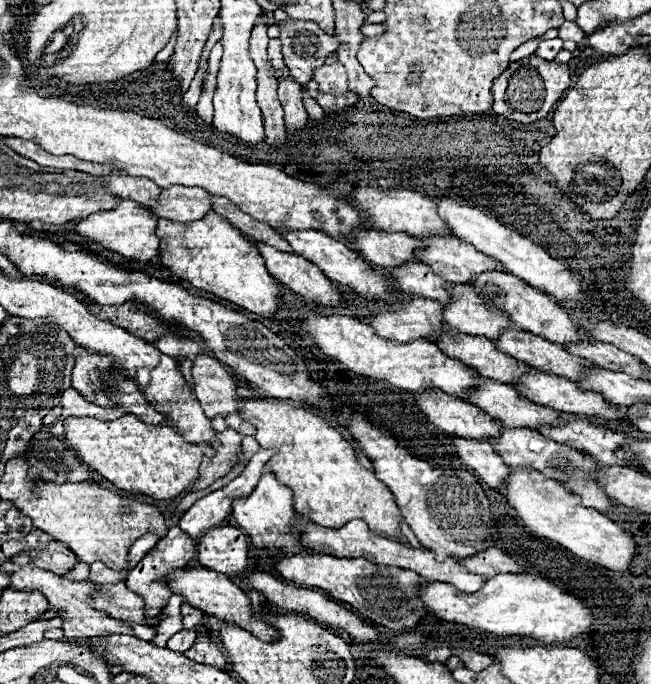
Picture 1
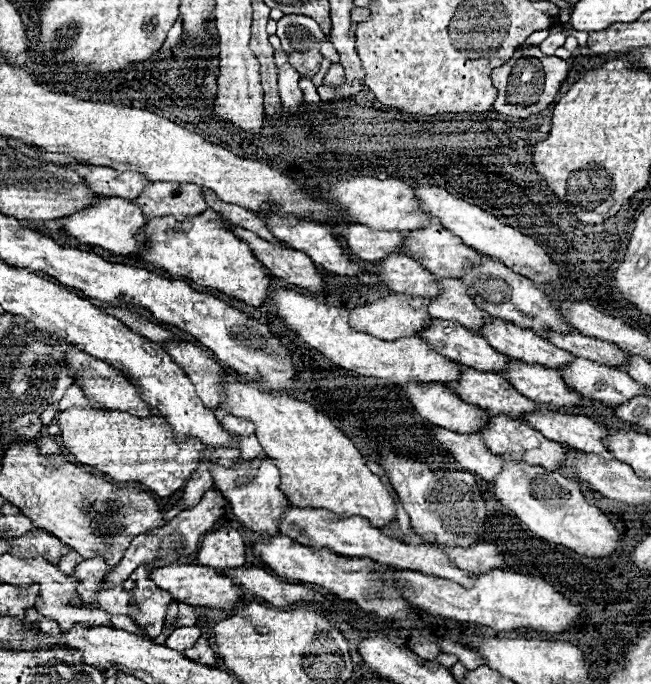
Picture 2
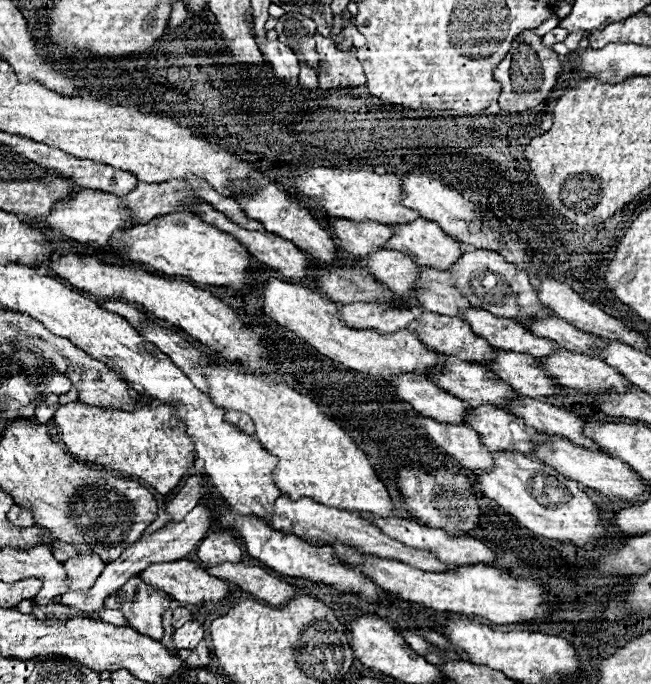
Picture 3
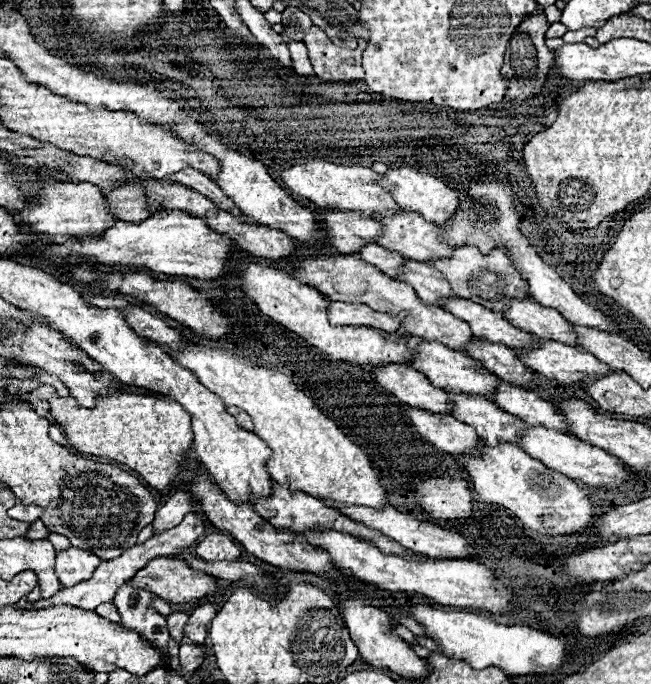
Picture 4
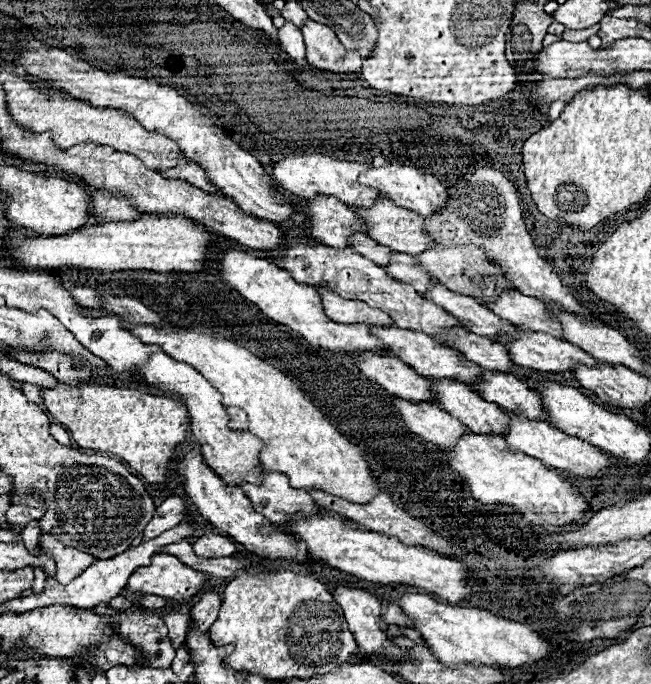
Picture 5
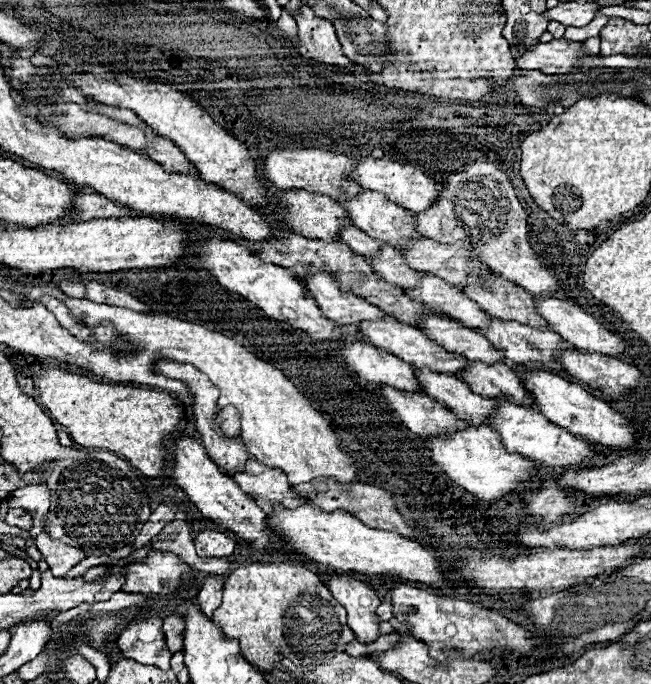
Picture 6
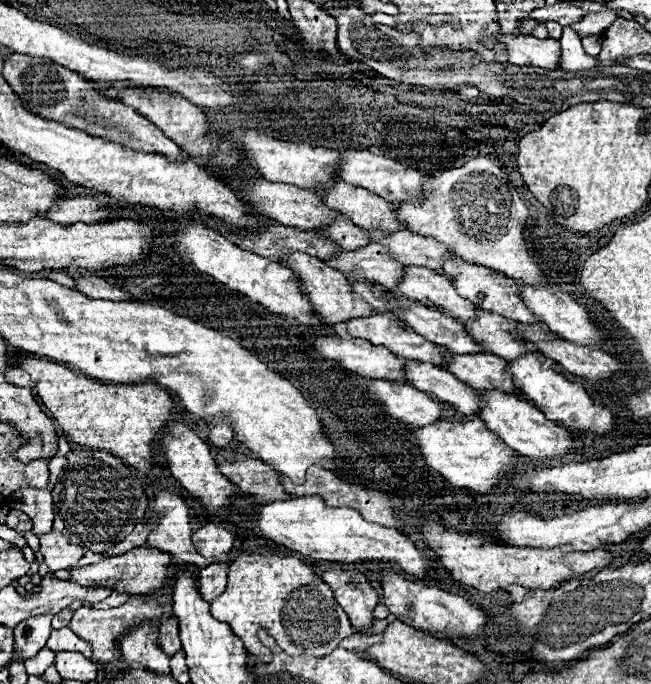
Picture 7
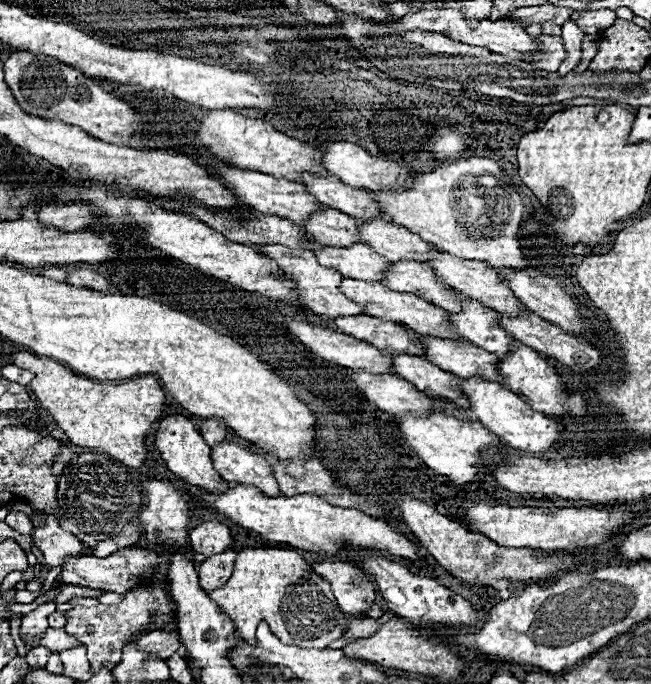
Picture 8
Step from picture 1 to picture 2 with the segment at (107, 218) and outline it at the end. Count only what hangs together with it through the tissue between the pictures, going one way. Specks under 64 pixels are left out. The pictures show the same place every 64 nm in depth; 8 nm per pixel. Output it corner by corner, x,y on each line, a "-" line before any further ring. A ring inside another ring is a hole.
118,196
98,198
88,208
82,208
82,210
72,212
70,216
58,218
58,222
68,236
72,236
84,244
102,246
114,254
134,254
136,248
140,248
140,238
136,236
136,232
140,232
140,228
146,224
142,210
136,204
132,204
130,200
122,200

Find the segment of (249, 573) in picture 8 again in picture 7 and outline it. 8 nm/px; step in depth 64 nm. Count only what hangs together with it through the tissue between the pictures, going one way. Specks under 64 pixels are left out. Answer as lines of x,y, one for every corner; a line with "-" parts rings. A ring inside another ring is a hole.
242,554
230,564
226,590
212,600
212,614
230,624
234,634
244,642
244,648
268,660
268,648
258,640
258,628
266,628
270,636
280,642
280,648
292,656
322,656
336,650
336,646
352,634
352,624
326,582
312,572
296,556
282,554

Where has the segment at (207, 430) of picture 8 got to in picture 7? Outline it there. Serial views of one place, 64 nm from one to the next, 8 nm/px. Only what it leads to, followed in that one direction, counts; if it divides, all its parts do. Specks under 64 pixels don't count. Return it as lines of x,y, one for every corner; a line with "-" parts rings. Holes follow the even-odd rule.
208,424
208,440
212,446
228,446
234,438
234,432
228,424

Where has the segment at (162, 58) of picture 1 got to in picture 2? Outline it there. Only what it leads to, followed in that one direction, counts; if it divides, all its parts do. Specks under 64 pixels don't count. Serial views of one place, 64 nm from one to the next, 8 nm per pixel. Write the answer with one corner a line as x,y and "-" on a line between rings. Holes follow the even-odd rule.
181,17
176,20
176,23
171,27
167,34
166,41
164,42
161,53
168,52
171,48
177,45
180,41
180,36
183,32
183,23

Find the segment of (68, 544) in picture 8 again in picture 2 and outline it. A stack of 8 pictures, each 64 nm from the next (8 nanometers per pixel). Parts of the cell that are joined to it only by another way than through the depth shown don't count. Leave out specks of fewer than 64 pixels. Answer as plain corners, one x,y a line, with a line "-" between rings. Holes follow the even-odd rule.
100,556
88,558
74,568
72,576
78,582
78,594
82,596
82,600
88,600
88,602
94,600
94,590
98,588
100,580
104,580
104,576
108,574
108,568
110,566

